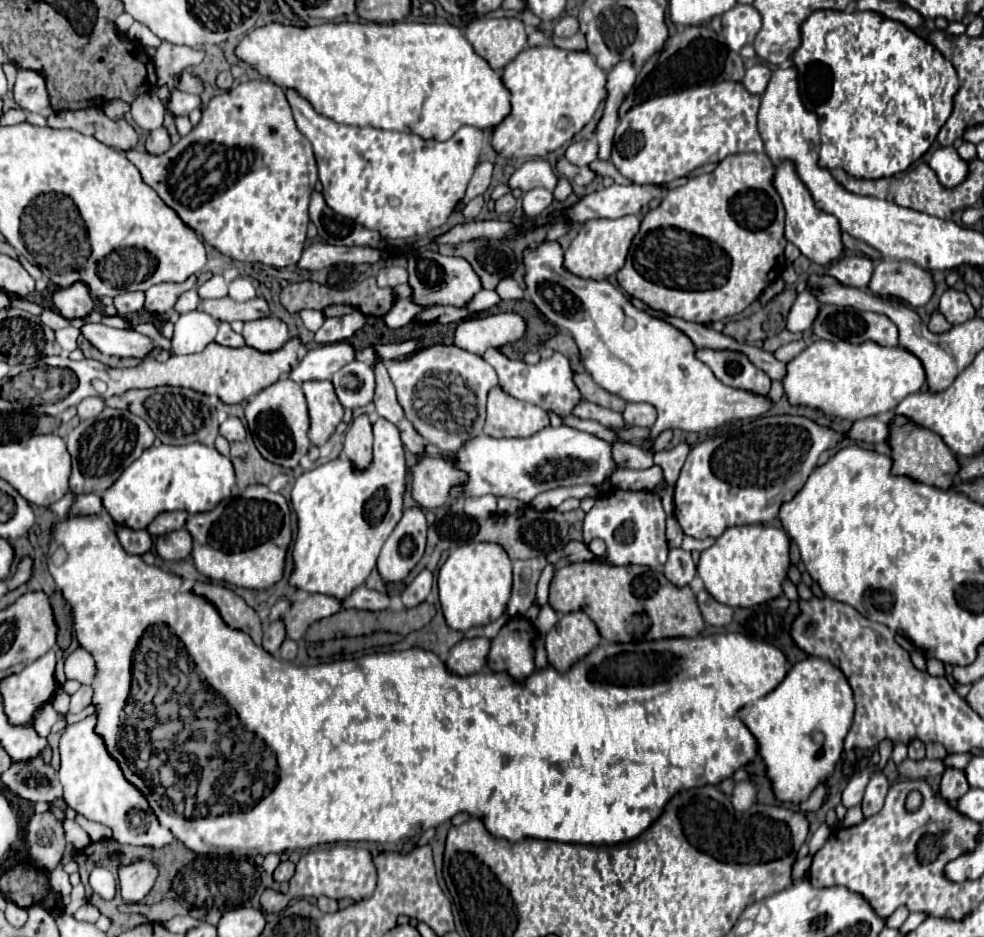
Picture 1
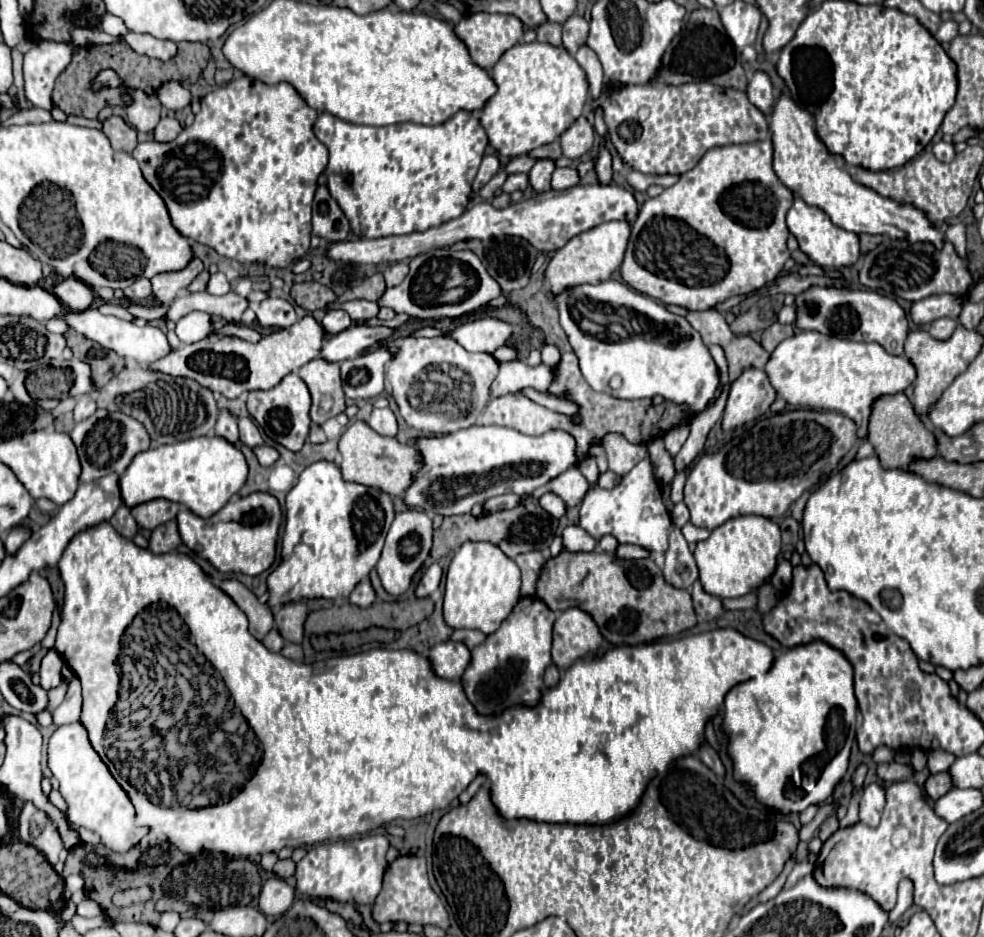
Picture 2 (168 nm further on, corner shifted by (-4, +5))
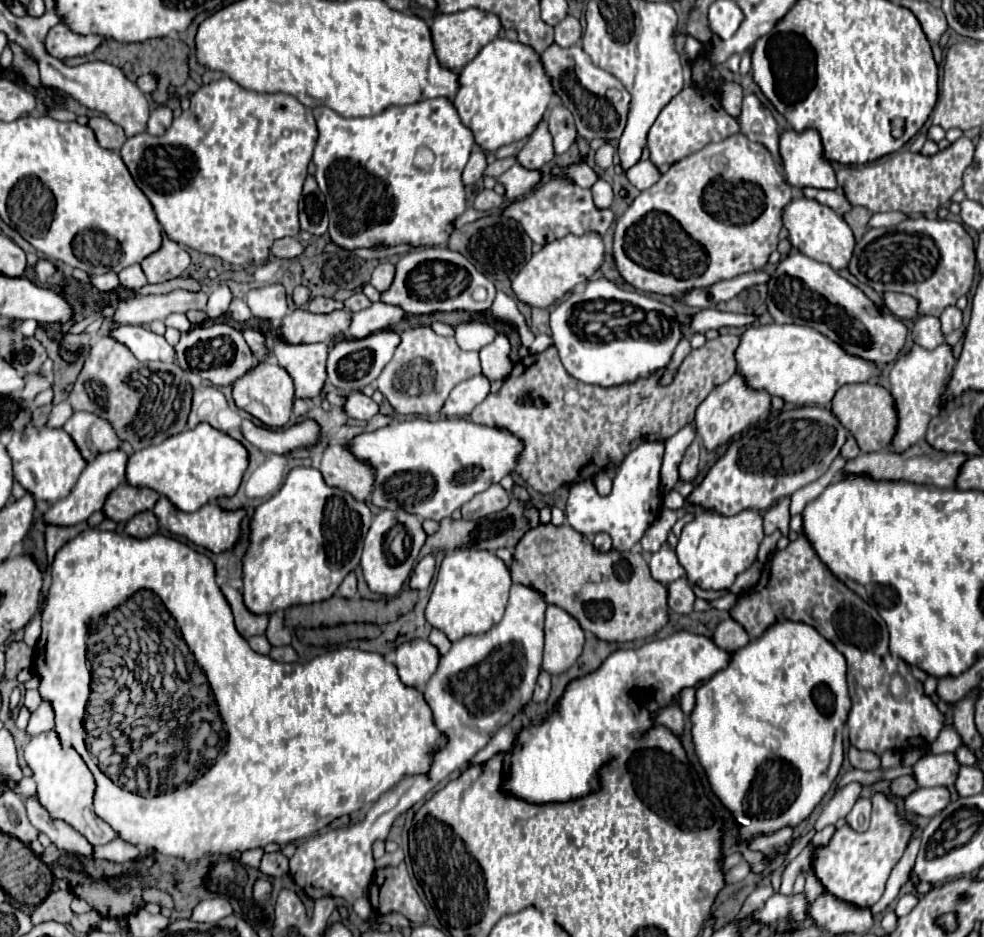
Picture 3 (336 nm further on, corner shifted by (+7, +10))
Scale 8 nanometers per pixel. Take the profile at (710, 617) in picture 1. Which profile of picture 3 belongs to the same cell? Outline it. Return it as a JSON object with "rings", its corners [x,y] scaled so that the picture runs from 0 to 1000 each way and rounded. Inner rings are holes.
{"rings":[[[690,617],[682,623],[678,623],[678,645],[682,653],[688,655],[700,655],[704,651],[706,634],[698,621],[698,617]]]}

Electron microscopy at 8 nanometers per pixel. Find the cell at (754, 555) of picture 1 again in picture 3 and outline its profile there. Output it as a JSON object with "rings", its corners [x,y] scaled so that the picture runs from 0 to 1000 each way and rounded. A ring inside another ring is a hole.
{"rings":[[[712,544],[700,559],[696,559],[686,589],[702,623],[714,630],[735,630],[747,621],[749,613],[757,610],[767,600],[775,572],[775,555],[767,544],[755,544],[747,551],[733,551],[727,544]]]}

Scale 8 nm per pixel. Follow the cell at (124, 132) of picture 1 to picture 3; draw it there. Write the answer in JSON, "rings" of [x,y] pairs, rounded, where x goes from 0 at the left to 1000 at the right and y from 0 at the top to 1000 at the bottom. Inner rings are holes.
{"rings":[[[107,124],[90,126],[90,132],[88,132],[88,134],[97,141],[101,156],[111,158],[111,160],[115,160],[115,162],[121,162],[123,156],[125,156],[125,152],[129,149],[125,137],[119,134],[119,132],[115,132],[115,130],[113,130],[111,126],[107,126]]]}

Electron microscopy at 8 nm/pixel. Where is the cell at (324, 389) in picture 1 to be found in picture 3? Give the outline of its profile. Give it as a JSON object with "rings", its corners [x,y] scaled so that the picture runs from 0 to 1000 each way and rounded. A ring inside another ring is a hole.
{"rings":[[[288,361],[279,363],[279,382],[294,397],[300,410],[302,425],[320,425],[330,410],[332,367],[292,367]]]}

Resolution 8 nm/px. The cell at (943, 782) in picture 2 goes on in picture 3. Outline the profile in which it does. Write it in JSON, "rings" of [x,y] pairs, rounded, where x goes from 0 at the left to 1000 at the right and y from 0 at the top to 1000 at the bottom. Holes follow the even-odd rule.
{"rings":[[[916,828],[916,830],[910,830],[905,835],[905,847],[908,850],[916,850],[916,852],[924,850],[930,841],[932,841],[932,837],[930,837],[928,828]]]}

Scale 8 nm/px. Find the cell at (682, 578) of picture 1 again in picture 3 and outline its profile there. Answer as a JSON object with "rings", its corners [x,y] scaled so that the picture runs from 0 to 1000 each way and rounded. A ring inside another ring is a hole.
{"rings":[[[678,578],[672,583],[670,589],[660,593],[660,606],[662,606],[662,615],[668,621],[672,621],[674,625],[678,625],[680,621],[696,615],[696,608],[694,608],[694,604],[688,598],[686,587],[680,585]]]}

